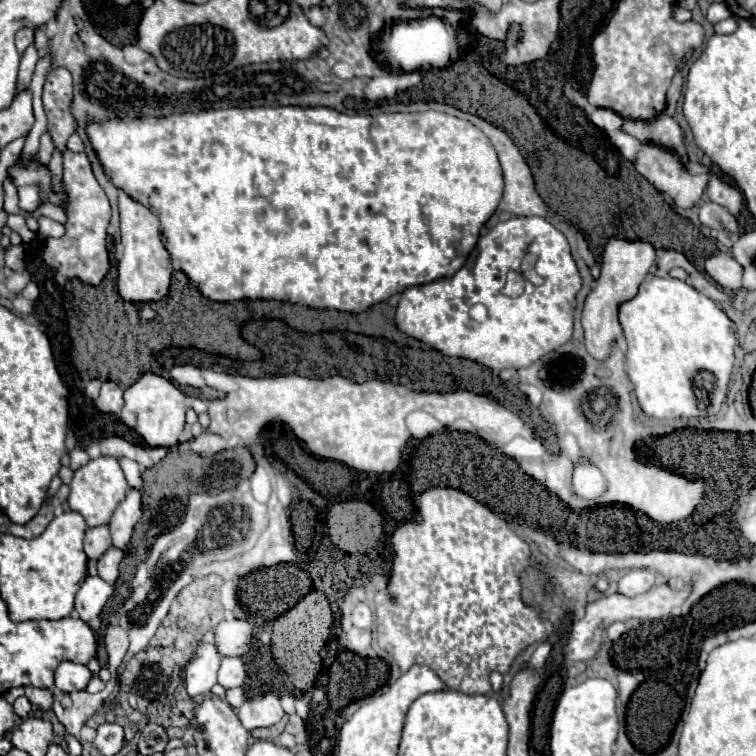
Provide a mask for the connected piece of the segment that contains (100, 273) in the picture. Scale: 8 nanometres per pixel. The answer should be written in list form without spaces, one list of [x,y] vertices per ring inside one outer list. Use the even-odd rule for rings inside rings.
[[[70,150],[64,152],[64,188],[66,188],[64,208],[68,214],[68,222],[64,224],[66,234],[62,238],[44,238],[44,262],[54,270],[54,278],[58,282],[78,278],[84,284],[98,286],[110,268],[110,258],[108,258],[108,250],[106,250],[106,228],[110,224],[110,204],[108,204],[104,190],[100,188],[100,184],[96,182],[94,174],[92,174],[86,154],[74,154]]]

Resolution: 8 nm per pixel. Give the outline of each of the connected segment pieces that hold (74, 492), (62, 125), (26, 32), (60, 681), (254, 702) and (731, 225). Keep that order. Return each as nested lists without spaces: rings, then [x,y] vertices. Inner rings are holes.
[[[102,456],[102,458],[90,460],[86,466],[74,472],[74,478],[70,482],[68,504],[74,512],[80,512],[86,518],[86,524],[90,528],[106,526],[112,518],[112,512],[116,510],[116,504],[124,500],[124,492],[128,492],[128,484],[126,484],[126,478],[122,474],[118,460],[110,456]]]
[[[56,68],[48,74],[42,94],[42,104],[48,116],[48,134],[54,146],[64,152],[66,142],[74,132],[74,120],[70,114],[72,102],[72,78],[64,68]]]
[[[20,28],[16,32],[16,48],[22,54],[30,44],[34,42],[34,30],[32,28]]]
[[[62,662],[56,668],[54,680],[56,680],[56,688],[62,692],[74,692],[74,690],[84,690],[86,684],[90,682],[92,674],[86,666],[82,664],[72,664],[72,662]]]
[[[274,694],[254,696],[238,708],[238,718],[246,730],[274,726],[282,720],[282,716],[284,710],[280,706],[280,698]]]
[[[706,200],[700,204],[700,222],[704,226],[716,230],[718,232],[716,240],[728,250],[732,250],[734,242],[740,238],[740,228],[738,228],[736,218],[726,208],[722,208],[714,202]]]

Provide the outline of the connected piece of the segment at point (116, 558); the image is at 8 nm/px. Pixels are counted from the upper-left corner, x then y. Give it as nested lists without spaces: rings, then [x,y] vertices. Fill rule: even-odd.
[[[110,548],[100,560],[98,560],[98,576],[108,582],[108,584],[114,584],[118,580],[118,566],[120,566],[120,560],[122,560],[124,552],[118,550],[118,548]]]

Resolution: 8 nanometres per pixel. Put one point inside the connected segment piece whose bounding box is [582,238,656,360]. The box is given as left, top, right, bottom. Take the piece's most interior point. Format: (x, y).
(625, 265)

